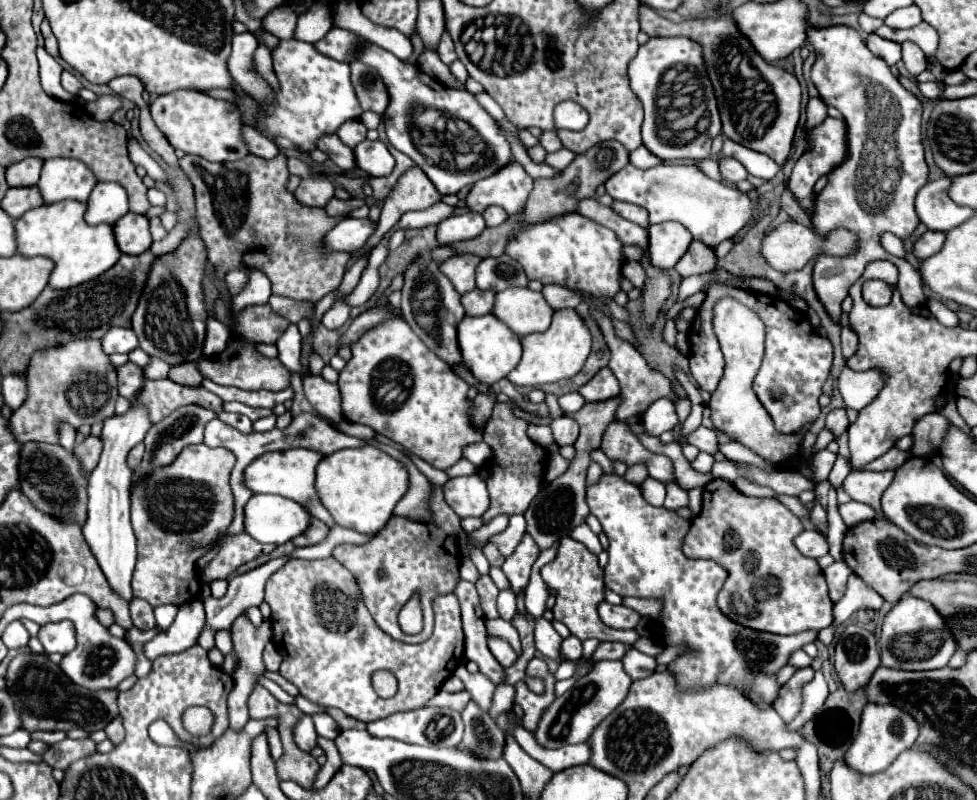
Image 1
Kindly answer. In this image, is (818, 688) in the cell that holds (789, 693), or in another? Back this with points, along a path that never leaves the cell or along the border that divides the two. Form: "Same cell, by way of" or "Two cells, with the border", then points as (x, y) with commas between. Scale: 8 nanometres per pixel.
Two cells, with the border (786, 723), (790, 723), (800, 713), (802, 707), (802, 688), (808, 682), (811, 682), (814, 679), (815, 672)

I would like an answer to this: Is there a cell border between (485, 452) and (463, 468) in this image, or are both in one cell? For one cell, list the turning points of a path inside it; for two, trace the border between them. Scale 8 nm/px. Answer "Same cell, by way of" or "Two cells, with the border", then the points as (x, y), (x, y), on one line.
Two cells, with the border (463, 457), (466, 460), (472, 462), (474, 466), (480, 468)

